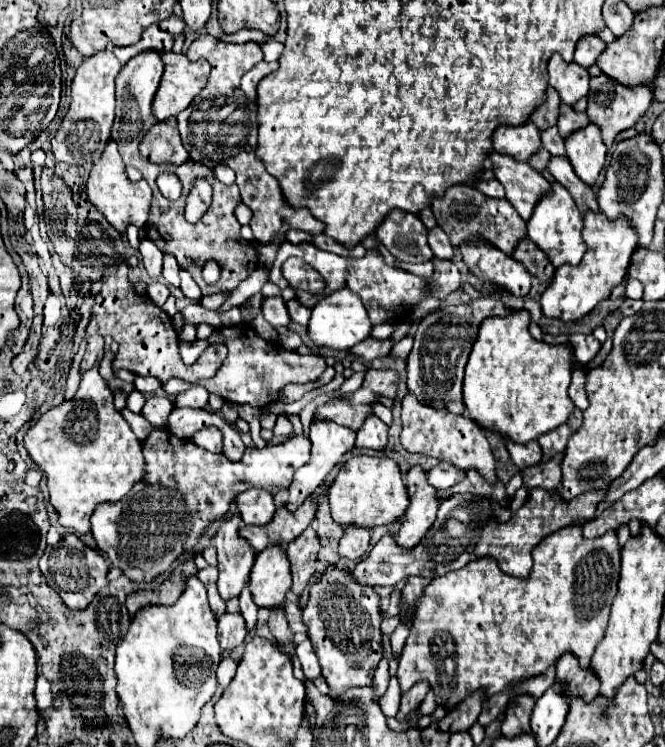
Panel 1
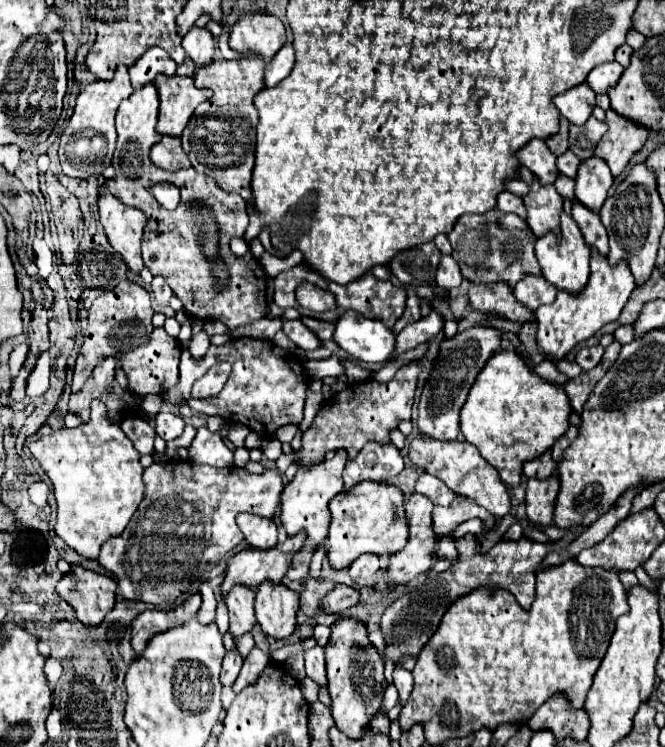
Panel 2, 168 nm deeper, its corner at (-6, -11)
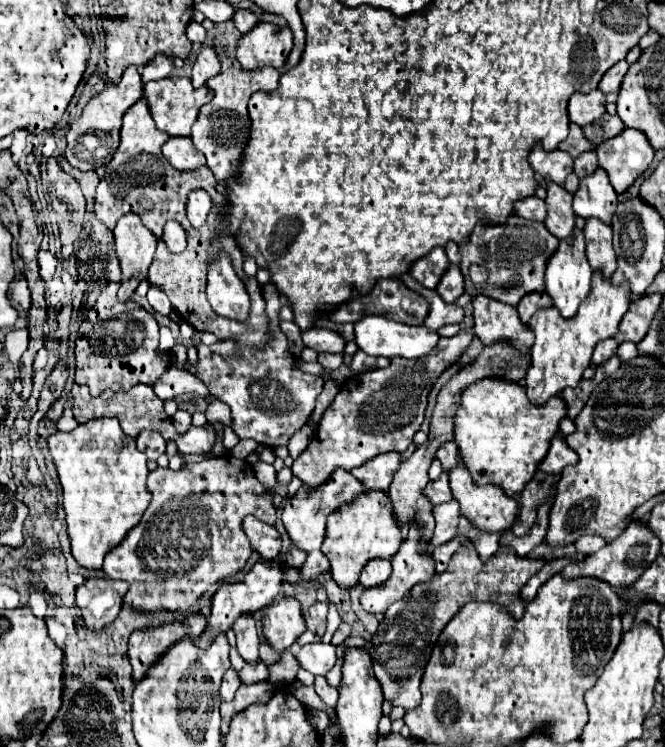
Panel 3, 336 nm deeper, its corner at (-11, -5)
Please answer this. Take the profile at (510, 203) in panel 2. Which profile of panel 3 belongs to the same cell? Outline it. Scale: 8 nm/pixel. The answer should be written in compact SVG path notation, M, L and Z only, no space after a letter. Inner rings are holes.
M527 197L515 203L517 207L517 215L529 221L545 221L547 217L547 209L545 209L545 201L539 197Z

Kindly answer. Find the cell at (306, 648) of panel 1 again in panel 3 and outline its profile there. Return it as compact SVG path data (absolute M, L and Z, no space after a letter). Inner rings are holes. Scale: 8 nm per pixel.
M325 643L303 645L295 653L295 657L297 657L301 669L307 669L313 675L325 675L337 661L335 647L333 645L325 645Z

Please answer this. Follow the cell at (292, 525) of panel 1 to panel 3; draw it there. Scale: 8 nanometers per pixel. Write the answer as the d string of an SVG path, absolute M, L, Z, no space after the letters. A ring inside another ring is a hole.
M259 561L251 567L251 571L245 575L245 579L241 583L223 583L217 593L213 595L213 607L211 607L211 615L207 619L207 627L203 631L203 635L195 641L201 649L209 647L211 641L221 635L221 633L227 633L235 619L243 617L245 613L247 615L255 615L259 613L261 609L265 609L267 605L271 605L271 601L275 601L279 597L279 591L281 591L281 583L283 583L283 571L281 571L281 565L275 563L273 567L269 567L265 561Z

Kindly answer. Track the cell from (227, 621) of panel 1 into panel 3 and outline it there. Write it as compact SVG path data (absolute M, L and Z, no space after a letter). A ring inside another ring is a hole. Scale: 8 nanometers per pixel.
M227 669L227 673L223 675L223 683L221 683L221 697L223 697L223 701L233 701L235 691L239 689L239 685L241 685L239 675L233 669Z

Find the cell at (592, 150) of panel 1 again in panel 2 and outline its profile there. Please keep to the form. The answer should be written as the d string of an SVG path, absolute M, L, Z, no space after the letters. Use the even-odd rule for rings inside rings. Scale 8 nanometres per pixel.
M592 155L582 161L574 181L576 181L576 189L574 189L576 199L598 213L602 203L606 201L606 195L614 177L606 167L606 161Z

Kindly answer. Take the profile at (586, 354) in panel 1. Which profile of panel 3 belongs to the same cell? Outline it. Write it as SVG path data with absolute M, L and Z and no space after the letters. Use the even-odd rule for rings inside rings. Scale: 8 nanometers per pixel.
M615 339L601 341L601 343L595 347L595 353L593 353L593 363L595 363L595 365L605 363L609 357L613 357L613 355L617 353L617 347L619 347L619 343L617 343Z

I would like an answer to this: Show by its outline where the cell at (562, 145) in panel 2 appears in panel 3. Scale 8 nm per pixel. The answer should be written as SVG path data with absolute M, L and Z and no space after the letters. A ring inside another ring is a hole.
M569 125L569 135L565 141L559 143L559 149L571 153L571 157L579 157L585 151L595 151L595 147L587 141L583 135L583 129L579 125Z

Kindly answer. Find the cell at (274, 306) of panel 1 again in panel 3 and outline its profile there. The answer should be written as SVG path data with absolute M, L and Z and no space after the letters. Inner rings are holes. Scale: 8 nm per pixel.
M313 327L309 331L303 331L303 343L315 351L327 351L327 353L341 353L345 349L345 339L329 329Z

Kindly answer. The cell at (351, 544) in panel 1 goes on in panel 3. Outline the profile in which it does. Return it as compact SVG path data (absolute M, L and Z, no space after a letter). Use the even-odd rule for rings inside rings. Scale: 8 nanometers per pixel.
M375 559L375 561L369 561L367 563L367 569L363 569L361 573L361 585L371 589L371 587L377 587L381 583L387 581L387 577L391 575L391 563L385 561L385 559Z

